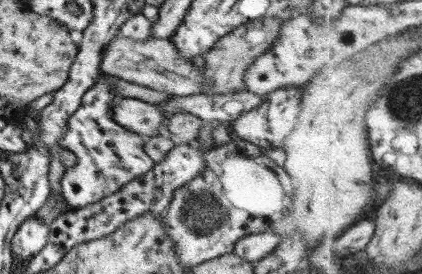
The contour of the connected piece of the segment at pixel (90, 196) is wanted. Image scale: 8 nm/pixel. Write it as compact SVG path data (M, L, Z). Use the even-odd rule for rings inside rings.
M99 72L92 87L84 92L79 108L67 119L65 132L57 141L56 149L67 149L77 159L71 167L65 168L60 178L60 195L70 209L97 202L132 178L150 172L153 166L142 150L148 137L124 129L111 120L111 105L122 96L110 92L104 75L106 73Z

